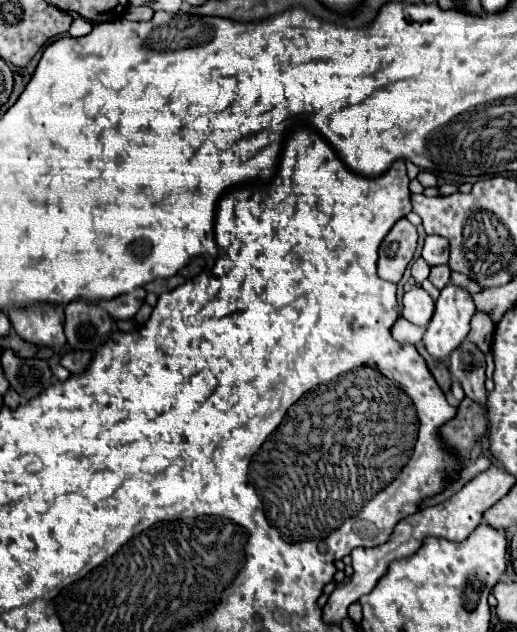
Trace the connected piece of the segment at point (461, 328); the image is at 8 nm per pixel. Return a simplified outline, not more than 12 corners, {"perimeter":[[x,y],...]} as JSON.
{"perimeter":[[448,284],[424,334],[428,352],[448,360],[468,336],[476,306]]}

